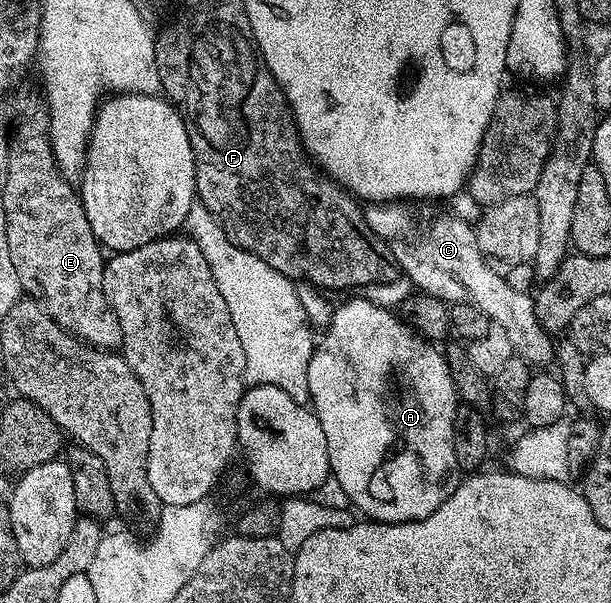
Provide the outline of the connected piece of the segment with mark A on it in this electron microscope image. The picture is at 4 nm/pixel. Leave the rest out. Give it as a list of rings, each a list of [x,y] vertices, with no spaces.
[[[352,295],[345,305],[336,305],[332,314],[332,322],[323,330],[324,338],[319,338],[313,348],[310,367],[308,368],[308,396],[311,408],[322,423],[322,431],[326,431],[326,451],[332,468],[331,476],[342,483],[342,491],[346,491],[349,502],[364,512],[365,518],[374,521],[384,521],[393,525],[399,521],[421,521],[426,515],[438,511],[442,503],[452,494],[458,484],[458,470],[454,459],[454,415],[458,404],[456,384],[452,371],[448,367],[448,358],[439,353],[433,342],[423,338],[413,331],[399,316],[396,317],[388,309],[367,301],[364,297]]]

